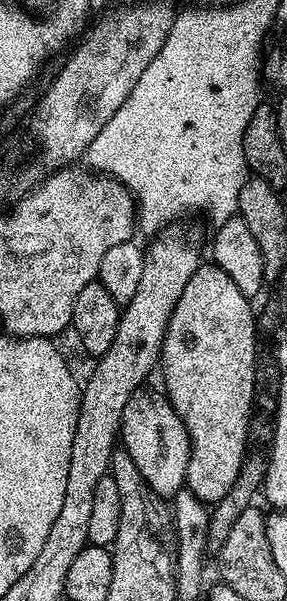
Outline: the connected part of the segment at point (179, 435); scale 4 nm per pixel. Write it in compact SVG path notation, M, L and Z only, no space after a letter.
M149 389L136 390L131 400L127 400L123 408L119 442L131 460L135 460L135 468L139 468L143 480L151 484L160 498L169 500L185 486L189 433L168 397L160 389Z

